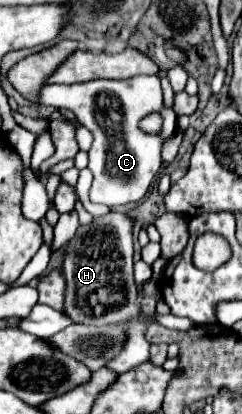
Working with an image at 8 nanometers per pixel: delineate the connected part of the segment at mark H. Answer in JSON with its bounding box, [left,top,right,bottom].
[62,212,150,374]

